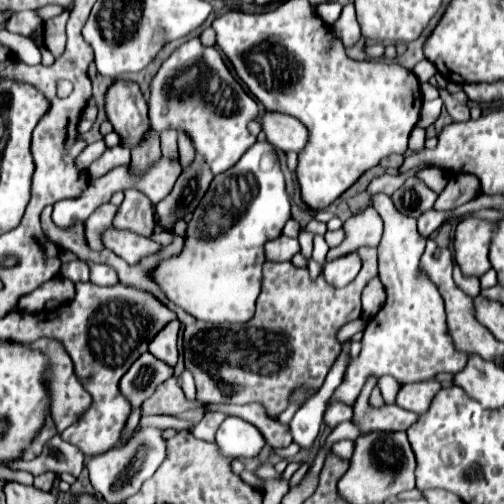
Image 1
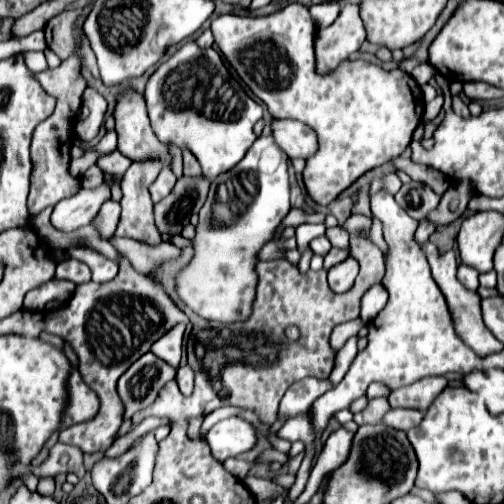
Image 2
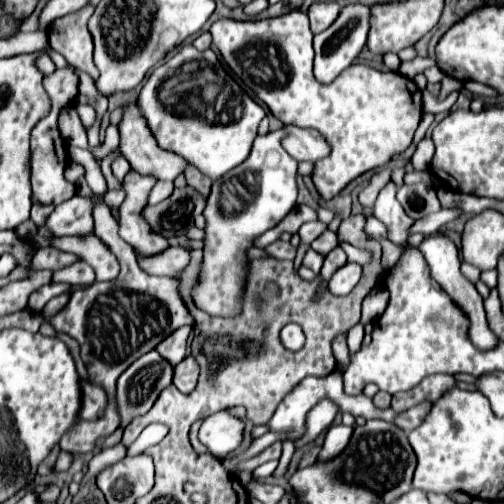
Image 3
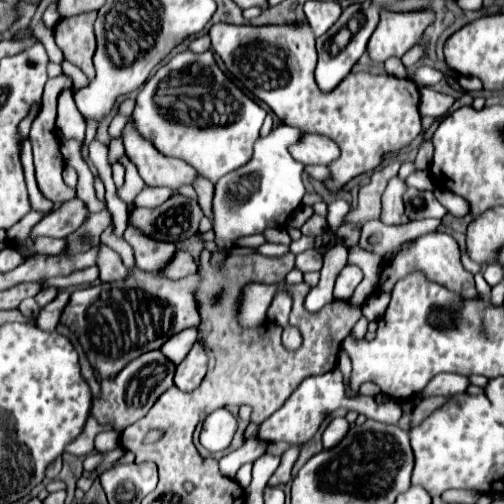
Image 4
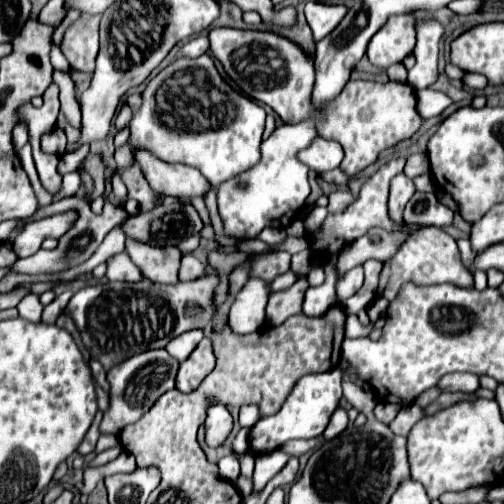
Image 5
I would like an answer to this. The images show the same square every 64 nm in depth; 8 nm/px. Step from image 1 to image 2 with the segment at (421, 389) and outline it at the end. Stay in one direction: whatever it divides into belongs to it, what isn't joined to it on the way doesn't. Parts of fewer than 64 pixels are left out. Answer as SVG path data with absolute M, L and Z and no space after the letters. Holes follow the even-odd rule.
M430 376L424 380L418 380L416 384L410 384L408 388L398 388L390 394L390 406L392 408L420 408L428 410L428 406L434 402L434 398L446 388L446 378L442 376Z

